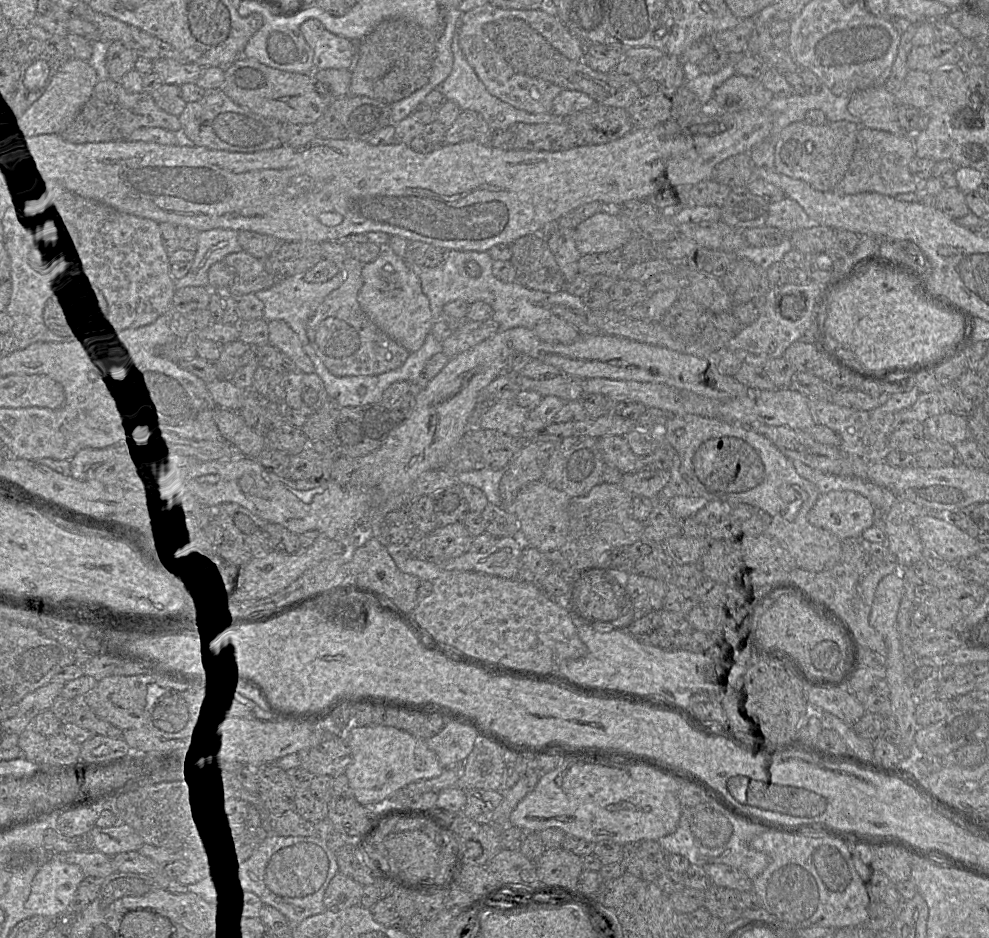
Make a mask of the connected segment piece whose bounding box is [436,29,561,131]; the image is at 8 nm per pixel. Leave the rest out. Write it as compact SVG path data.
M458 29L452 40L452 52L454 57L453 68L448 78L442 82L436 90L442 93L447 101L456 103L461 111L473 110L479 113L489 127L494 130L507 130L516 123L525 124L546 124L561 121L556 116L550 114L531 114L526 111L514 108L513 106L501 101L497 97L491 95L485 85L479 79L474 69L468 64L464 57L460 45Z

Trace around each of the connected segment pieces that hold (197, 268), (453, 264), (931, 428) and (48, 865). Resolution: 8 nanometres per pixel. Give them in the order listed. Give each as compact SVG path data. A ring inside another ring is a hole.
M213 229L199 232L197 248L186 276L174 283L175 291L186 287L208 287L208 270L226 256L240 252L238 233L234 230Z
M446 251L443 262L436 267L428 268L410 265L410 268L420 279L421 288L429 300L434 321L437 321L436 318L440 318L446 304L456 300L461 300L468 304L484 302L490 305L494 311L492 320L500 325L501 331L516 327L533 329L537 323L552 315L550 308L554 305L566 305L573 309L587 312L581 297L572 295L565 290L548 293L527 289L516 282L504 283L498 280L493 275L493 259L489 252ZM469 262L476 262L480 266L481 271L478 277L471 277L466 272L466 265Z
M942 411L927 418L923 423L929 433L939 441L955 445L970 437L968 417L950 411Z
M52 854L34 876L25 908L31 911L31 915L46 917L67 911L84 877L78 865Z

